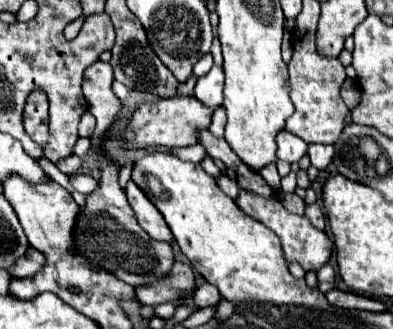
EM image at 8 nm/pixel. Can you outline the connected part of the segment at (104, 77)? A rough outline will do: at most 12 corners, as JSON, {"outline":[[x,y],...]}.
{"outline":[[96,61],[84,71],[82,91],[96,117],[92,143],[120,113],[112,91],[110,63]]}

